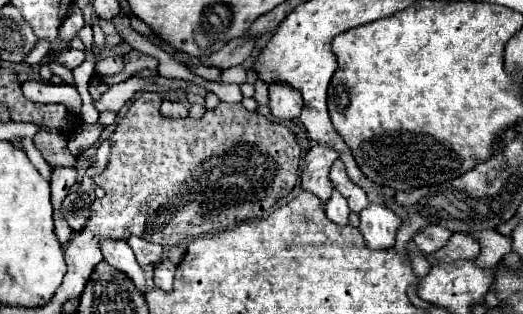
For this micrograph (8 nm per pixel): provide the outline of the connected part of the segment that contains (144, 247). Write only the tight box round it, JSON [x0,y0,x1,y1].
[127,236,163,266]

